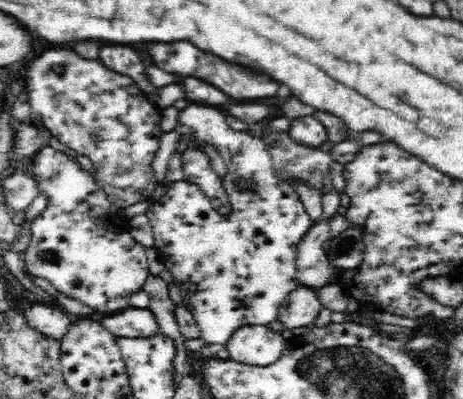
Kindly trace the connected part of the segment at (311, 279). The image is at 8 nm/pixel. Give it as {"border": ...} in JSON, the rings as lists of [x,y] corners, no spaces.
{"border":[[[331,218],[317,220],[311,224],[309,232],[305,232],[305,238],[301,244],[297,244],[297,282],[305,288],[325,288],[329,286],[331,278],[331,260],[327,258],[327,252],[323,250],[323,244],[331,240]]]}

